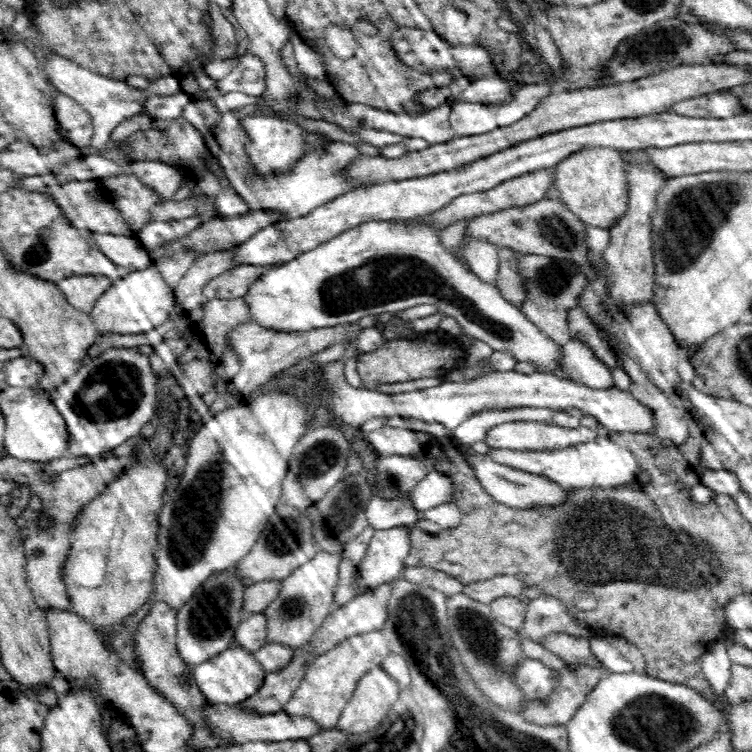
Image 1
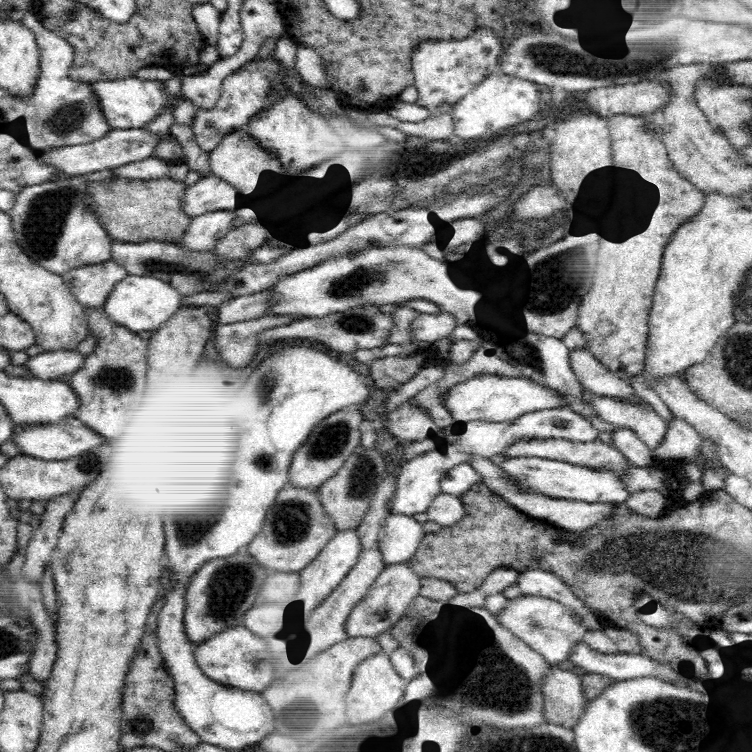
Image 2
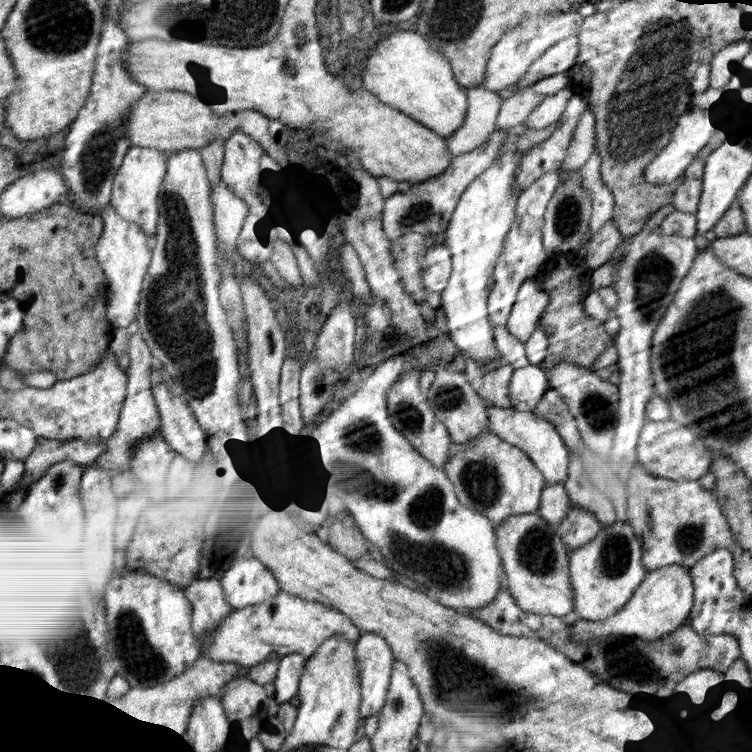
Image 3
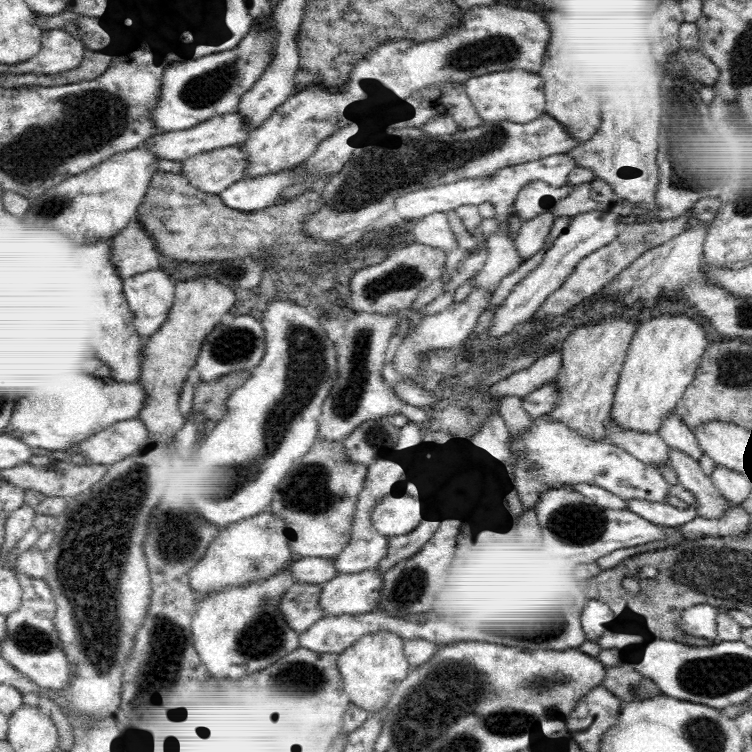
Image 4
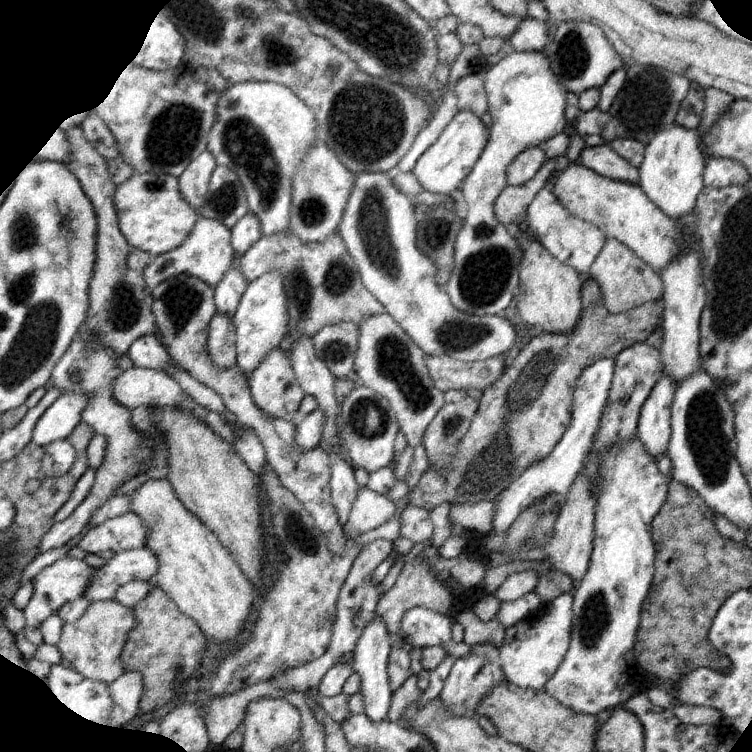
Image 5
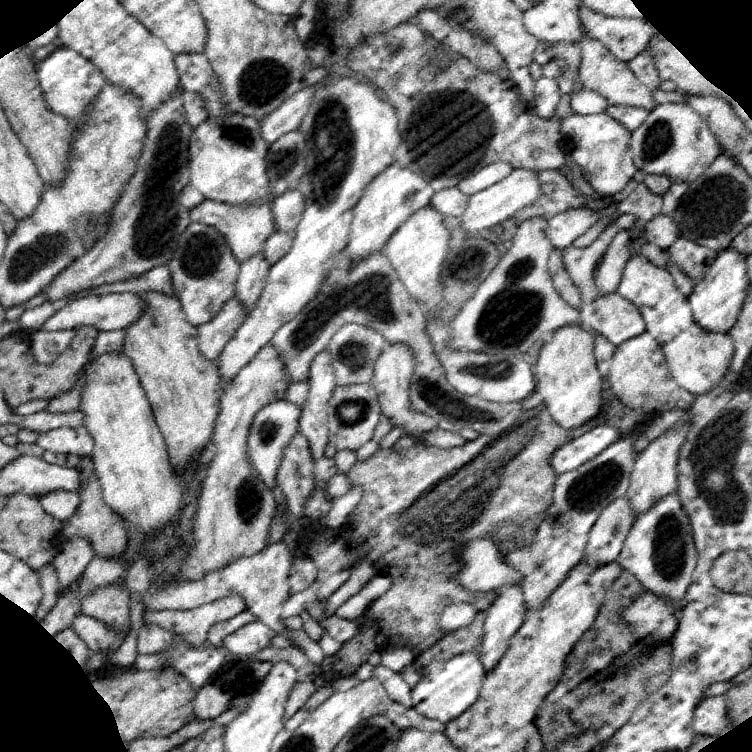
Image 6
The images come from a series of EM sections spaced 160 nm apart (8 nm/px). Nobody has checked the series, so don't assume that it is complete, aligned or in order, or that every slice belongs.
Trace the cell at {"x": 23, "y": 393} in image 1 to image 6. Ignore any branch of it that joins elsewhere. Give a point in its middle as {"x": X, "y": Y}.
{"x": 489, "y": 207}

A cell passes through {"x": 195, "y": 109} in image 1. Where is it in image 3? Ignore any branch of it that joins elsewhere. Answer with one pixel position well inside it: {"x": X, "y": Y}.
{"x": 91, "y": 406}

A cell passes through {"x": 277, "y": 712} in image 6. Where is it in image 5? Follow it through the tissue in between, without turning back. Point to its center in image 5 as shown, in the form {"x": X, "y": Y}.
{"x": 372, "y": 649}

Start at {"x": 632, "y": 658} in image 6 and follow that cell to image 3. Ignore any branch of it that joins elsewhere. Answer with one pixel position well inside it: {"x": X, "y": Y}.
{"x": 60, "y": 333}

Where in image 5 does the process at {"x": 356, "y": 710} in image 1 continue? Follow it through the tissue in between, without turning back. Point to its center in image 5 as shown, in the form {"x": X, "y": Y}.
{"x": 155, "y": 218}

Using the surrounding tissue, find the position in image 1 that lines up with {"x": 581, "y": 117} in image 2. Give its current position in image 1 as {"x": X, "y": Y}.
{"x": 581, "y": 117}

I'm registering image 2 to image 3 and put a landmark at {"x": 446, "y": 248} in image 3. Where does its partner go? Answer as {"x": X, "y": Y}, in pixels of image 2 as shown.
{"x": 517, "y": 413}

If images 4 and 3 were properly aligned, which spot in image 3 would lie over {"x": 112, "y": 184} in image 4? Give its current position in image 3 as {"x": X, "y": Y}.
{"x": 127, "y": 587}

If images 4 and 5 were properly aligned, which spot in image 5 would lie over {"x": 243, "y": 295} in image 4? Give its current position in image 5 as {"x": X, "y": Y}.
{"x": 518, "y": 313}

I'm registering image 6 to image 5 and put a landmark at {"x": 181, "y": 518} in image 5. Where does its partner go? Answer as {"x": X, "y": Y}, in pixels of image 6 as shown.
{"x": 147, "y": 450}

